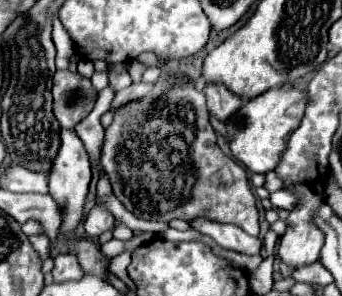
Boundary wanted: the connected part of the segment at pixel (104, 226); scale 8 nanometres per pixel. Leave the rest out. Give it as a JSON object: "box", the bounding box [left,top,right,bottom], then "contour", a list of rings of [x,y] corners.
{"box":[83,205,115,236],"contour":[[[96,205],[95,208],[87,214],[83,226],[85,226],[87,236],[101,236],[103,232],[113,230],[115,219],[107,210],[103,210],[103,208],[99,208],[99,205]]]}

